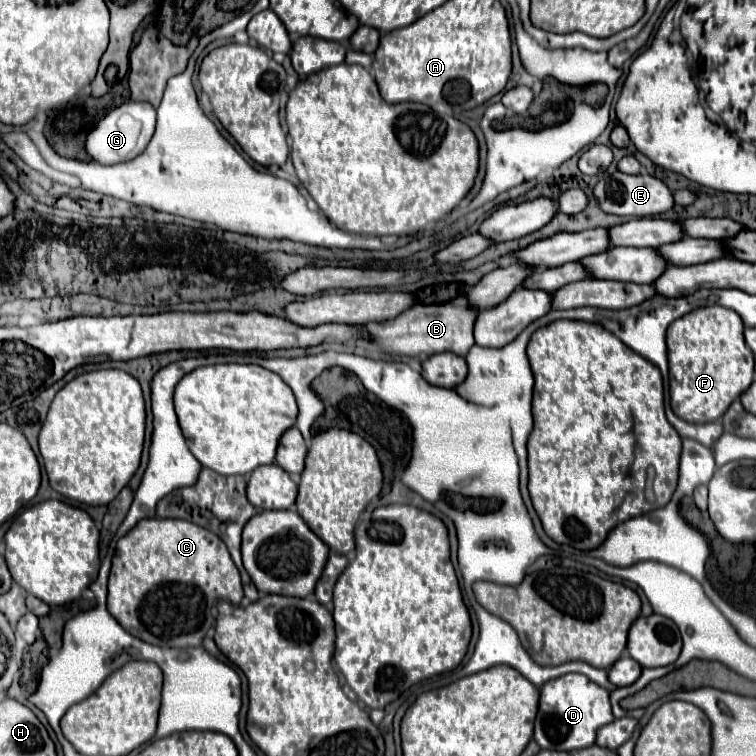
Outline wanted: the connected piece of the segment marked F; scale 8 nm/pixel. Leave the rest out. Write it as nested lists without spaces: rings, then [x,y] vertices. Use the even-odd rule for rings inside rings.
[[[711,305],[701,307],[685,317],[673,321],[667,329],[667,347],[669,347],[669,391],[671,391],[671,409],[685,421],[693,423],[709,423],[723,417],[731,401],[735,401],[755,377],[755,355],[747,347],[743,337],[743,321],[741,317],[725,307]]]

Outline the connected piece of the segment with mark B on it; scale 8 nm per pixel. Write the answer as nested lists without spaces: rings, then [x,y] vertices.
[[[459,297],[455,301],[443,305],[417,305],[399,317],[385,323],[367,323],[369,333],[373,335],[373,343],[387,353],[399,355],[435,355],[443,351],[451,351],[455,355],[467,355],[469,347],[473,347],[473,325],[477,319],[477,311],[467,307],[467,299]]]

